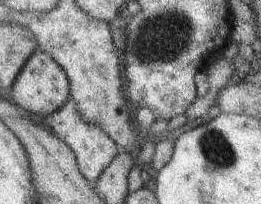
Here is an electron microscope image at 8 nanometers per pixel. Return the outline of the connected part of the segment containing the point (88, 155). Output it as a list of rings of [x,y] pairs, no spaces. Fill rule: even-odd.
[[[70,98],[58,112],[45,117],[44,121],[51,127],[53,134],[74,153],[80,174],[87,182],[95,184],[118,154],[116,143],[96,125],[83,120]]]

